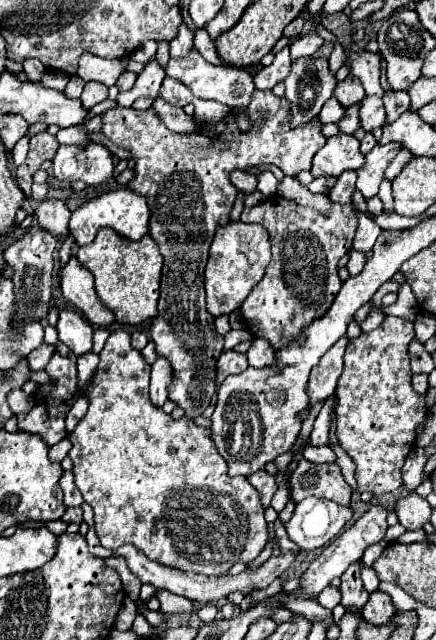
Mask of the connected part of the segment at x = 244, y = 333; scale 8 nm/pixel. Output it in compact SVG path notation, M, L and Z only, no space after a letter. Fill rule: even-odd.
M230 330L226 336L224 336L226 344L224 344L224 350L232 350L236 344L240 342L246 342L246 340L252 340L252 334L248 330Z

